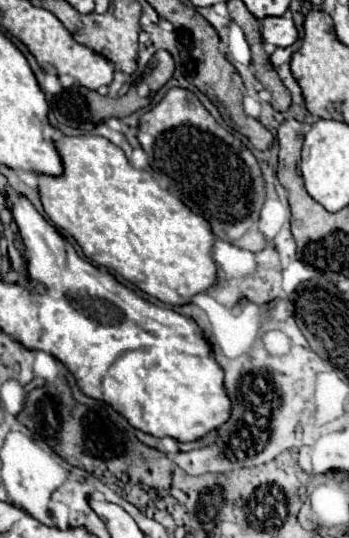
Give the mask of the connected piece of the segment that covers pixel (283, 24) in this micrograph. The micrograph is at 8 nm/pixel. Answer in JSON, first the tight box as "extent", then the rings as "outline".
{"extent":[262,17,298,47],"outline":[[[266,17],[262,21],[262,37],[276,47],[290,47],[298,39],[298,29],[290,17]]]}

